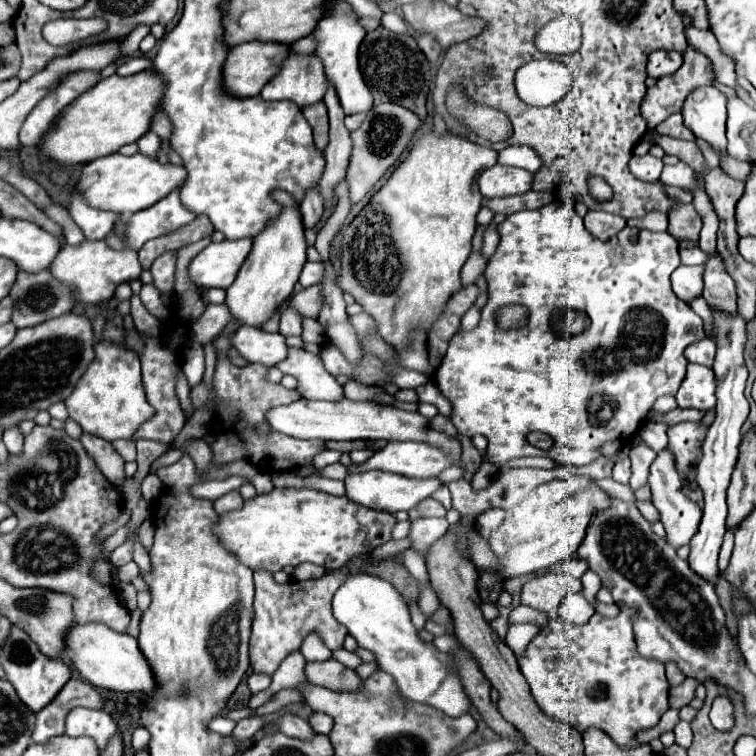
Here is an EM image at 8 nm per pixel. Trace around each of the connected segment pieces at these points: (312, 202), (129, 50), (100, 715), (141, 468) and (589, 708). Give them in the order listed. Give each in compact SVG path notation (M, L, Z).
M318 184L314 188L306 190L304 200L300 202L300 212L302 212L302 220L306 228L312 228L320 222L322 218L322 194L318 192Z
M138 24L138 28L134 30L134 32L130 32L130 36L124 40L124 46L122 46L122 52L124 52L124 56L130 56L130 54L134 54L136 50L138 50L138 44L140 44L140 40L146 36L150 32L150 26L146 26L146 24Z
M74 708L66 716L68 736L90 736L96 740L98 748L104 748L108 738L116 734L116 724L104 710Z
M140 439L136 443L136 449L136 463L138 468L133 479L136 483L141 484L150 472L150 465L169 449L169 445L147 439Z
M622 608L616 618L604 618L600 614L594 614L590 622L582 626L572 626L562 618L552 620L532 638L518 664L520 672L530 684L536 704L546 716L562 720L578 732L586 732L586 728L598 728L606 732L612 738L612 742L618 744L618 748L640 746L636 734L640 730L656 726L660 716L668 710L670 686L664 674L664 666L638 654L628 608Z

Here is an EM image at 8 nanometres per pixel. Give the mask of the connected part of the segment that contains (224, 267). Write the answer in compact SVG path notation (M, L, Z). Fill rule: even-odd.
M252 238L212 242L188 264L188 278L200 288L228 288L244 258L252 248Z

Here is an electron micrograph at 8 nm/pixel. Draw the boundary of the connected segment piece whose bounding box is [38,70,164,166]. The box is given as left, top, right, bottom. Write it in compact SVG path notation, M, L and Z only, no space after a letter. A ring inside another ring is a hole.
M144 70L126 78L114 74L100 80L62 110L46 134L46 144L40 146L38 156L60 166L74 166L118 152L120 146L136 142L146 134L152 114L160 106L162 88L164 80L154 74L154 70Z

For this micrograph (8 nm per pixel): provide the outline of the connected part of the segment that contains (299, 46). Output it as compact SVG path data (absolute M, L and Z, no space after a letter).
M314 34L304 36L304 38L298 40L296 44L292 44L292 48L294 48L296 52L300 52L300 54L312 54L312 52L316 50L316 38L314 38Z

